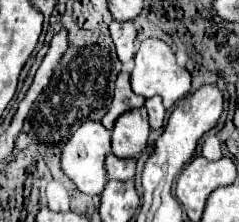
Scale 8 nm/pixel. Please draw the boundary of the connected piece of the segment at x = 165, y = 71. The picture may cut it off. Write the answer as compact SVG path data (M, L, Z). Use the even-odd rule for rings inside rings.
M147 38L139 44L139 50L135 52L135 68L131 72L131 88L135 94L143 98L161 96L165 108L171 108L177 100L189 94L191 90L191 74L181 68L175 60L173 50L159 38Z

